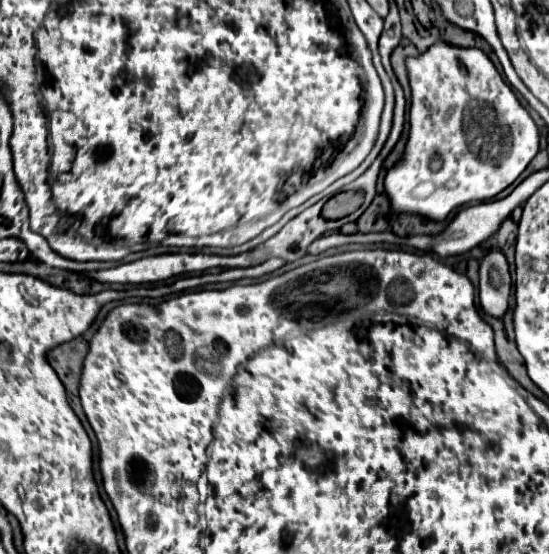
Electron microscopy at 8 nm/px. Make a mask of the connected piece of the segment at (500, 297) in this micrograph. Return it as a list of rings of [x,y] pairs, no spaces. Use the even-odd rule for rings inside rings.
[[[484,258],[480,262],[480,306],[484,314],[502,320],[508,312],[510,288],[506,258]]]

